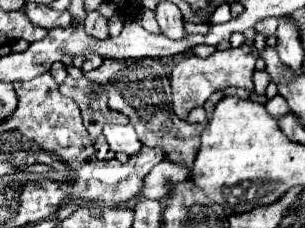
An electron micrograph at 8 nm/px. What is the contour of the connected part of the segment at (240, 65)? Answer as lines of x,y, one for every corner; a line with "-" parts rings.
240,46
240,48
228,48
228,50
218,50
214,54
210,54
208,58
198,58
194,54
186,54
172,70
170,74
170,82
172,82
172,108
174,114
182,120
188,118
188,112
196,106
202,106
210,94
224,90
224,88
244,88
248,92
252,92
254,84
252,84
252,72
254,72
254,64
256,64
258,52
254,46

